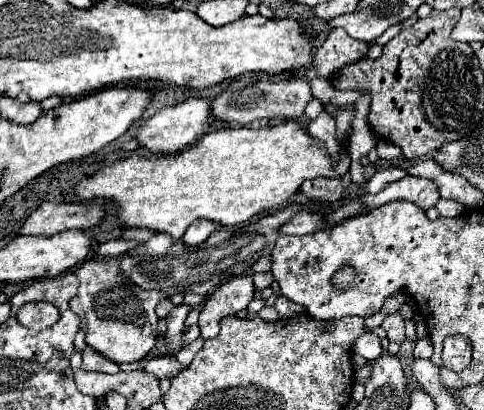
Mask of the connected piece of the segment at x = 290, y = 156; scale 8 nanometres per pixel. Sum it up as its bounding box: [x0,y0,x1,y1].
[74,122,350,240]

